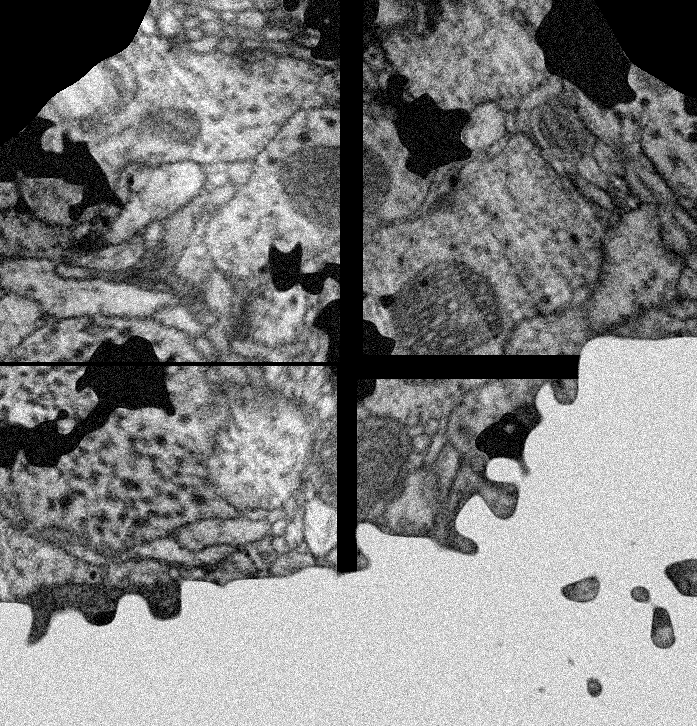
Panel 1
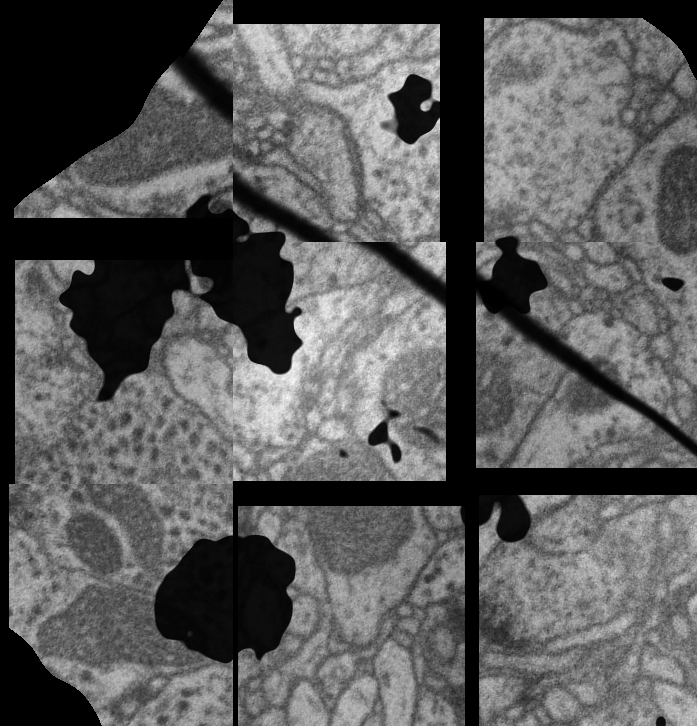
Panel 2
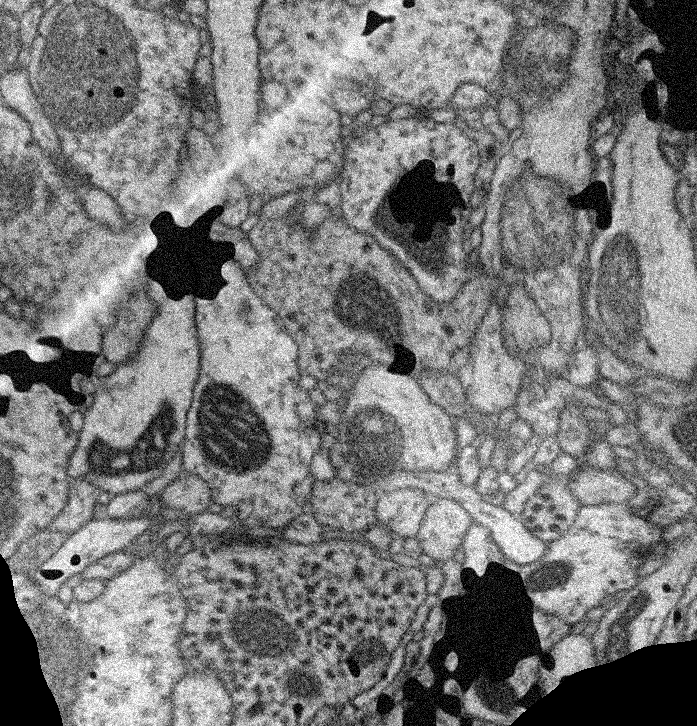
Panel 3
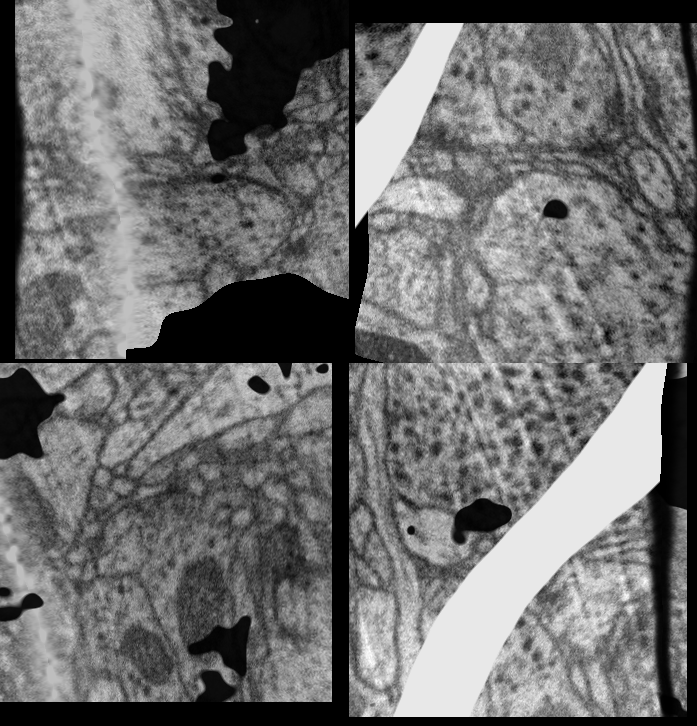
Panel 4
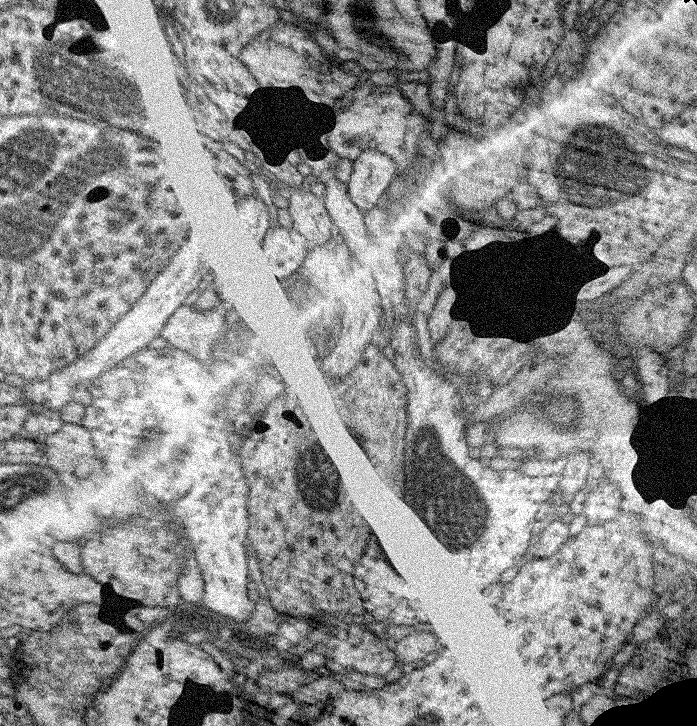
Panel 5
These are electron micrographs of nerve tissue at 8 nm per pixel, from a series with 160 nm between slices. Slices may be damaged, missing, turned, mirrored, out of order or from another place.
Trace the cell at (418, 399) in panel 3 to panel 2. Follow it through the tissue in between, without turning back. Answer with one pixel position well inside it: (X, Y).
(373, 542)

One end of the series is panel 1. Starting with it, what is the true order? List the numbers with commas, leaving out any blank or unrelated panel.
1, 4, 2, 5, 3

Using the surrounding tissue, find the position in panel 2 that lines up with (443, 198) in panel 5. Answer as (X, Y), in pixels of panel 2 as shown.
(435, 685)

